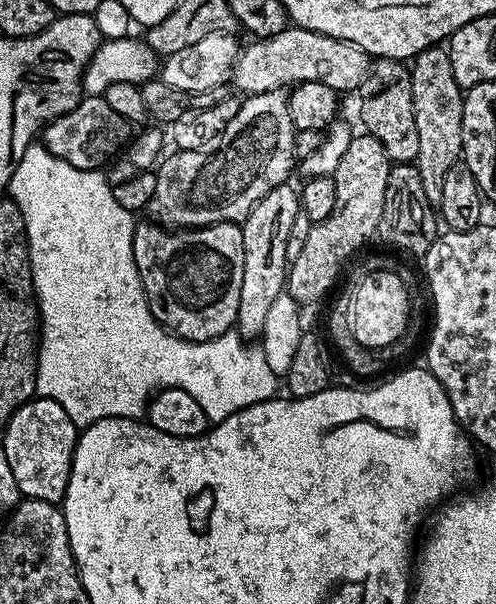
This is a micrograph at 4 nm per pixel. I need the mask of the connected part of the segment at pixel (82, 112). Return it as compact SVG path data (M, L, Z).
M85 95L80 103L74 106L74 110L44 125L42 143L47 152L62 158L62 162L70 162L70 166L100 170L121 155L122 149L133 135L132 128L133 125L126 118L122 118L118 110L112 109L110 102L106 102L103 95Z

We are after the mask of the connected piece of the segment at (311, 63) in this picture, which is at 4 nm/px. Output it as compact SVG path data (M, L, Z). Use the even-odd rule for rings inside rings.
M289 26L278 34L256 38L251 42L253 44L243 45L232 68L231 83L236 84L237 93L257 96L263 92L272 92L276 88L298 85L303 80L326 82L326 86L330 86L338 94L355 93L361 82L368 77L368 52L362 50L362 46L346 42L342 38L330 38L326 34Z

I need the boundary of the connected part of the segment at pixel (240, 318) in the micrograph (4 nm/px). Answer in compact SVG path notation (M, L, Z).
M291 183L279 184L266 198L262 198L254 206L251 214L242 221L244 229L244 265L242 266L242 294L238 298L238 314L235 327L245 338L259 337L262 326L266 323L266 314L274 303L274 298L282 295L288 279L288 265L286 258L286 238L290 238L290 226L294 226L294 218L300 213L300 198L297 189Z

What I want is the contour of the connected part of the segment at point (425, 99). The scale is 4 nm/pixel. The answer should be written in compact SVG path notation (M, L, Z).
M433 46L425 52L419 52L411 61L412 101L414 102L414 122L418 126L418 154L415 158L418 175L426 190L426 198L439 206L442 202L442 185L450 166L461 159L462 146L462 106L464 92L454 78L450 67L450 58L443 47Z

